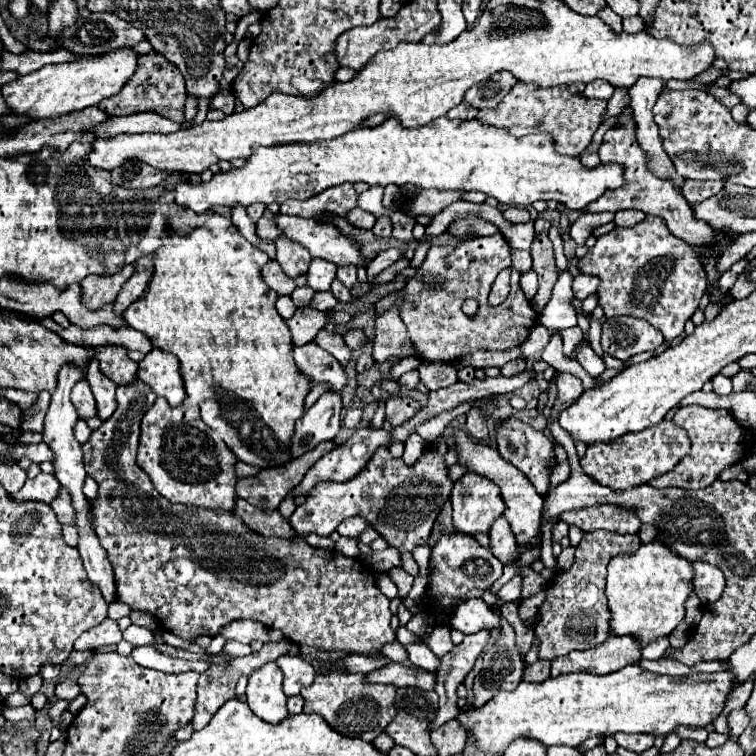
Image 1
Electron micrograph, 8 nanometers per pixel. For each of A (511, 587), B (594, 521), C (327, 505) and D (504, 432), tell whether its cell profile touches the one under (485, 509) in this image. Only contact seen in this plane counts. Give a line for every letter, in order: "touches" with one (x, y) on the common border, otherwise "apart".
A: apart
B: apart
C: touches (451, 490)
D: apart

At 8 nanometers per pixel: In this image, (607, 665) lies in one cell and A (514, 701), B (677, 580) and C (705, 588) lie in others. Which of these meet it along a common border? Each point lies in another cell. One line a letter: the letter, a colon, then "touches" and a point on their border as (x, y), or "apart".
A: touches (593, 673)
B: touches (631, 636)
C: apart

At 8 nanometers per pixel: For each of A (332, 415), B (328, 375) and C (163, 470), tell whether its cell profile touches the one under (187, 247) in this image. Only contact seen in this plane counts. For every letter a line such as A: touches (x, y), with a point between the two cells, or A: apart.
A: touches (293, 434)
B: touches (300, 368)
C: touches (224, 444)

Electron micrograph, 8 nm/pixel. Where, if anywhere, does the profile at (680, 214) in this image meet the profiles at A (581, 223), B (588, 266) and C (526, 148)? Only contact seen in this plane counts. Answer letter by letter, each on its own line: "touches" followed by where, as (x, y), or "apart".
A: touches (598, 212)
B: touches (684, 243)
C: touches (614, 188)

